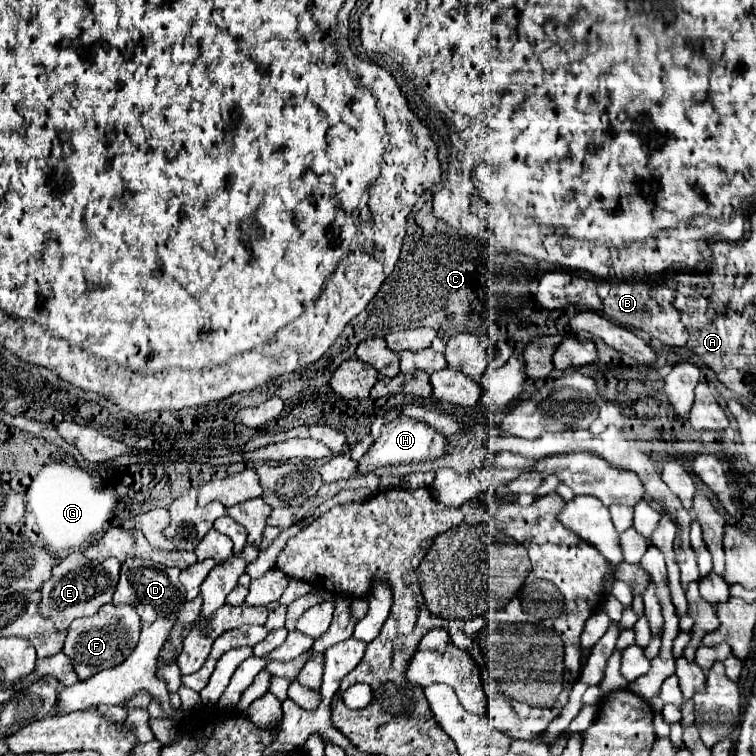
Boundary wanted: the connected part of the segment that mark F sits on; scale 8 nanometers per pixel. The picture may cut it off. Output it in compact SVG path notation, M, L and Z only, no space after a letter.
M104 604L100 612L96 612L94 616L86 616L70 624L64 640L64 654L72 660L78 678L86 680L96 672L112 668L122 660L126 660L130 652L136 648L138 634L140 634L140 616L132 606Z

